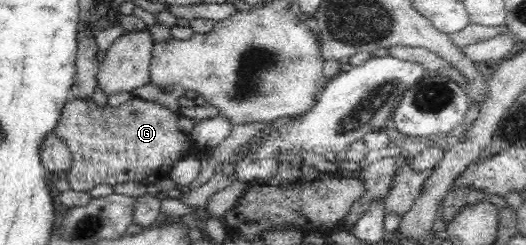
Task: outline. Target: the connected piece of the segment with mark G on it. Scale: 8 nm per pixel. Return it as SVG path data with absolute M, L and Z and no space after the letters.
M129 97L117 109L97 107L93 100L68 100L59 111L59 121L51 129L71 152L68 169L61 175L68 178L70 189L89 192L96 185L136 181L145 186L169 176L173 163L195 151L190 133L179 129L182 113L175 113L164 105Z

